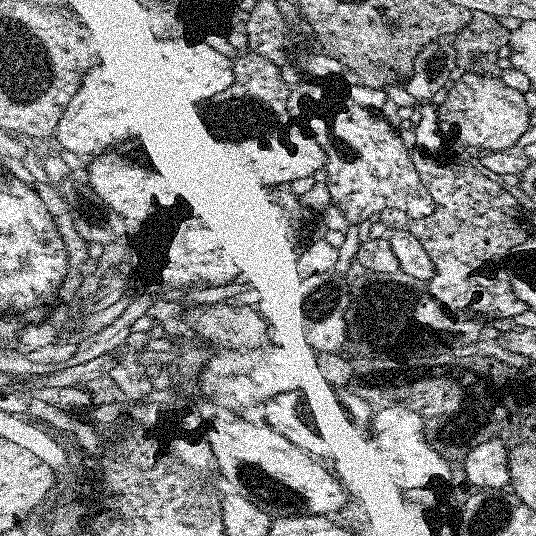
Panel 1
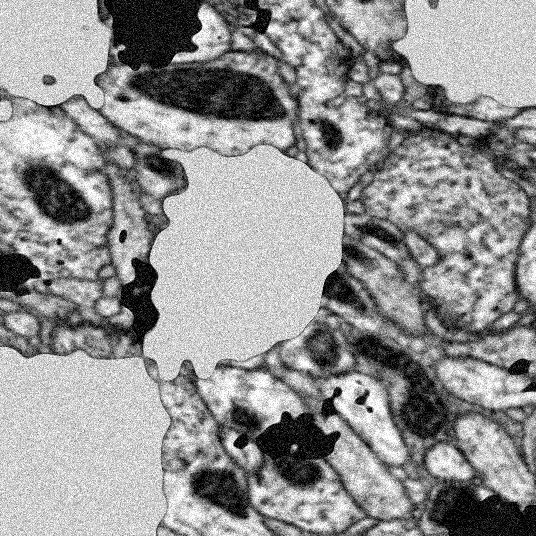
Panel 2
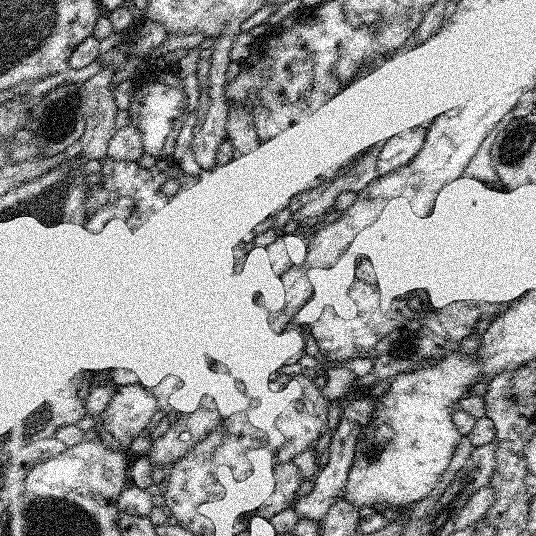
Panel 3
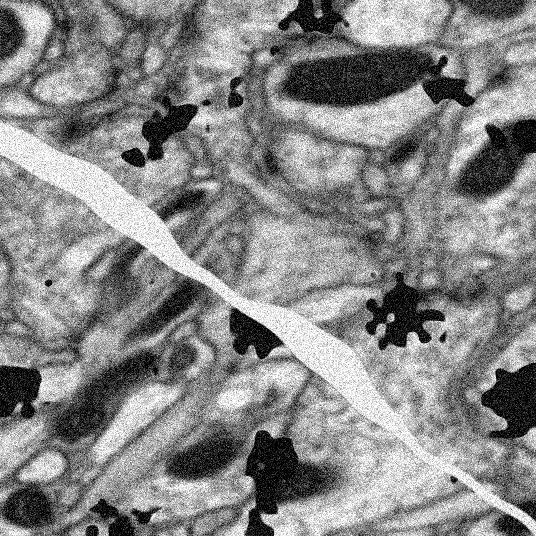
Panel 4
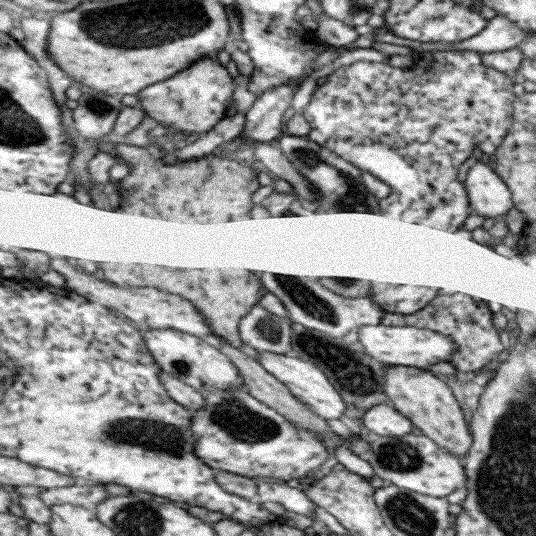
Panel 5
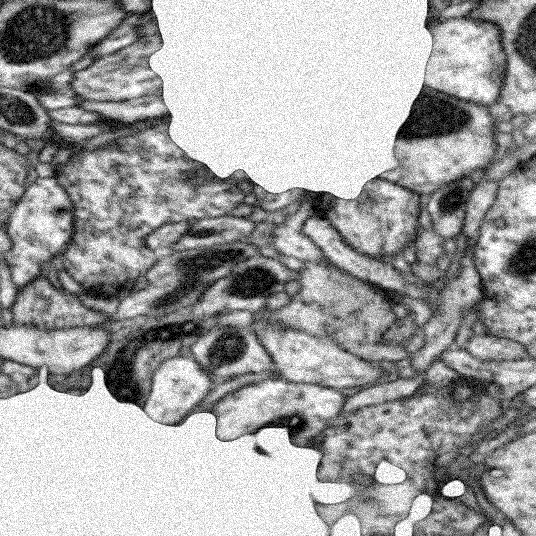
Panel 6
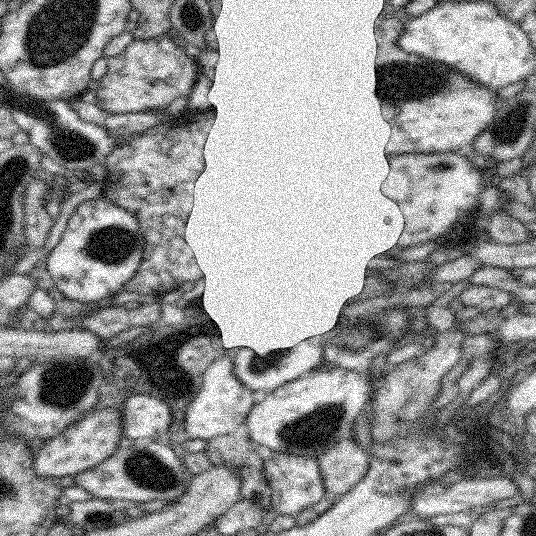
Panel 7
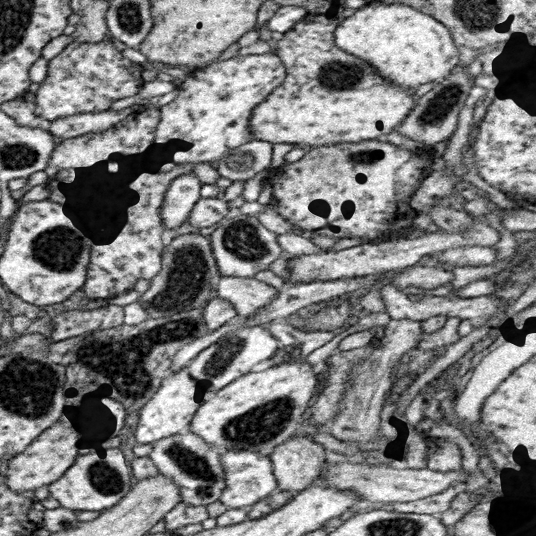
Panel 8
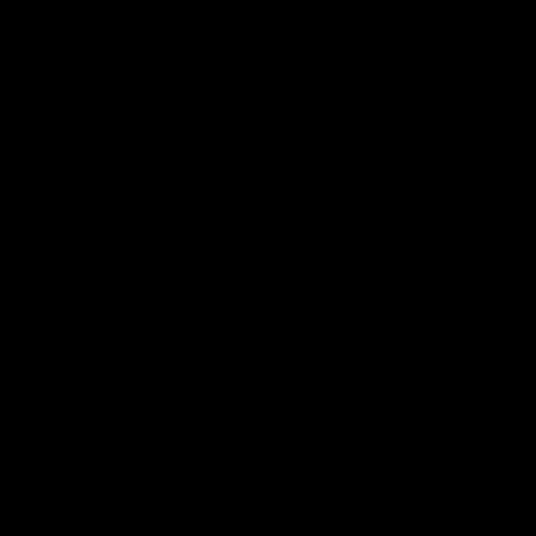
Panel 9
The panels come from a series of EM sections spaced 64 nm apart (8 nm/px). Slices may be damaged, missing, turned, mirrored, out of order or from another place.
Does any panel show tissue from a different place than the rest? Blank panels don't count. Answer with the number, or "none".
3

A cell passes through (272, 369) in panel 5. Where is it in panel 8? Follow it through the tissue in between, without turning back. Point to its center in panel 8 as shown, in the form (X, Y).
(178, 398)

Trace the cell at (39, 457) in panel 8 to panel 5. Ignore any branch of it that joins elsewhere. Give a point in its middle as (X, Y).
(418, 396)

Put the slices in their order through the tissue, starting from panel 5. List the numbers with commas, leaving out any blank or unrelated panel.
5, 4, 2, 6, 1, 7, 8

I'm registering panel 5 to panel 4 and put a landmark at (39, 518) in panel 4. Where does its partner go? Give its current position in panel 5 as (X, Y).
(386, 467)

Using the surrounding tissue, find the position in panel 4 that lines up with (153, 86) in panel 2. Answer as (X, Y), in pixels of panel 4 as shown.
(410, 70)

